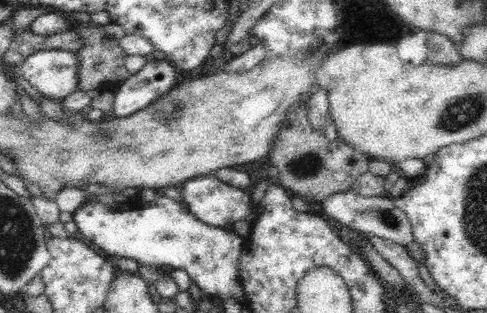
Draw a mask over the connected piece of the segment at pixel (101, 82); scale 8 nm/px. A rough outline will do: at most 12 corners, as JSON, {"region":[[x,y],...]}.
{"region":[[82,23],[78,90],[130,77],[126,52],[105,25]]}

